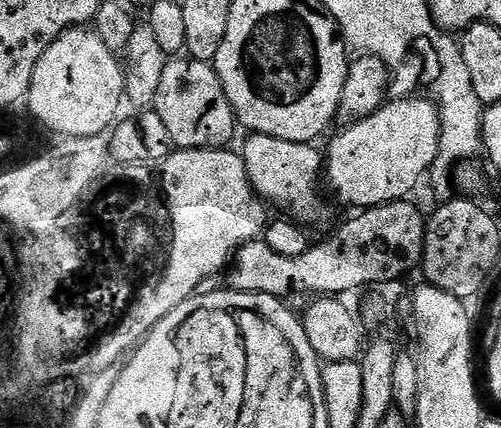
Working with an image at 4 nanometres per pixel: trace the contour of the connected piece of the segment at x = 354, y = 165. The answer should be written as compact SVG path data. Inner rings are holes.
M425 97L395 98L393 101L387 101L372 117L343 126L342 132L331 141L330 148L325 148L325 182L330 182L330 187L340 202L356 207L354 209L384 206L385 203L405 200L413 196L418 182L421 179L423 182L429 176L430 166L438 156L441 128L437 103L431 103Z

